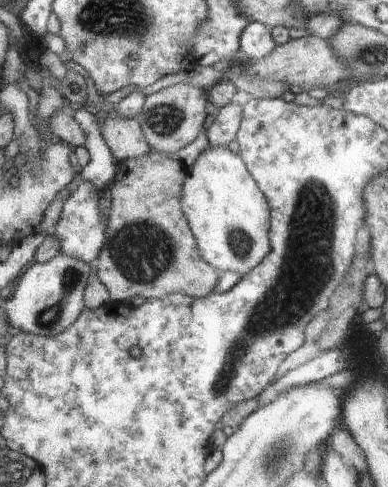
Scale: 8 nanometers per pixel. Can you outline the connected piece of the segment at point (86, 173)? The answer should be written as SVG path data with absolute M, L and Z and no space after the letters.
M78 107L72 112L77 124L82 128L85 140L82 146L89 153L89 162L80 169L80 180L88 182L98 193L104 191L111 182L118 161L106 145L98 127L98 117Z

